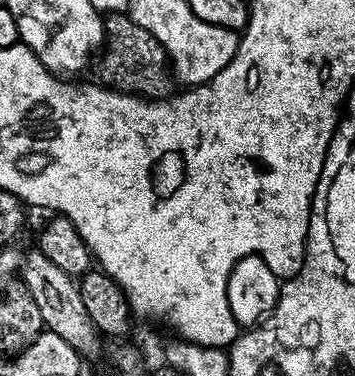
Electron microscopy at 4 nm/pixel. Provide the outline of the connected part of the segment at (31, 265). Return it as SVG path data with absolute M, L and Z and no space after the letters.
M31 250L25 253L20 279L30 291L31 300L36 302L36 310L43 318L45 331L60 334L60 338L64 338L64 342L68 342L68 346L72 346L83 358L101 354L103 335L88 316L87 307L81 298L79 281L75 277L60 270L60 266L55 263L48 262L42 252Z

